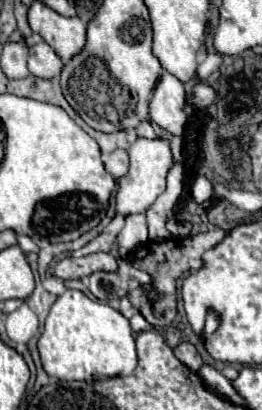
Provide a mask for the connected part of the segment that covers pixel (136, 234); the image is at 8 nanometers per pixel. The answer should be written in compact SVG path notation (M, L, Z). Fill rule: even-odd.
M130 214L130 216L126 216L126 224L124 224L122 232L118 234L120 256L122 258L130 258L146 242L148 242L146 218L142 214Z

